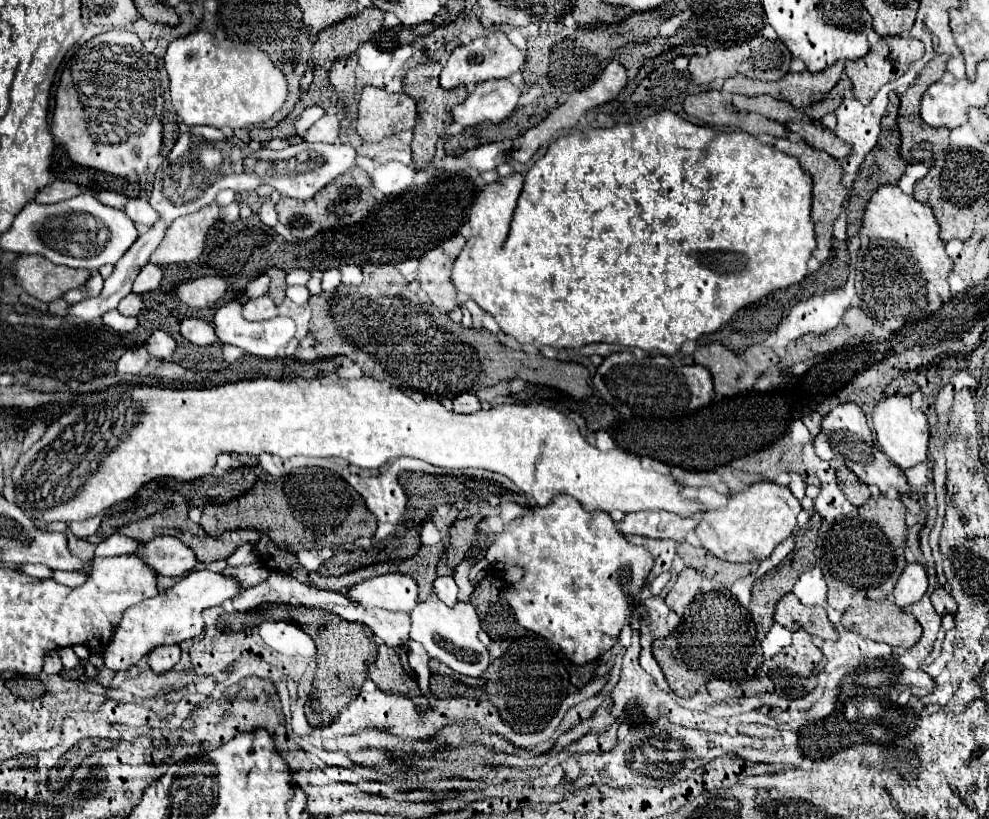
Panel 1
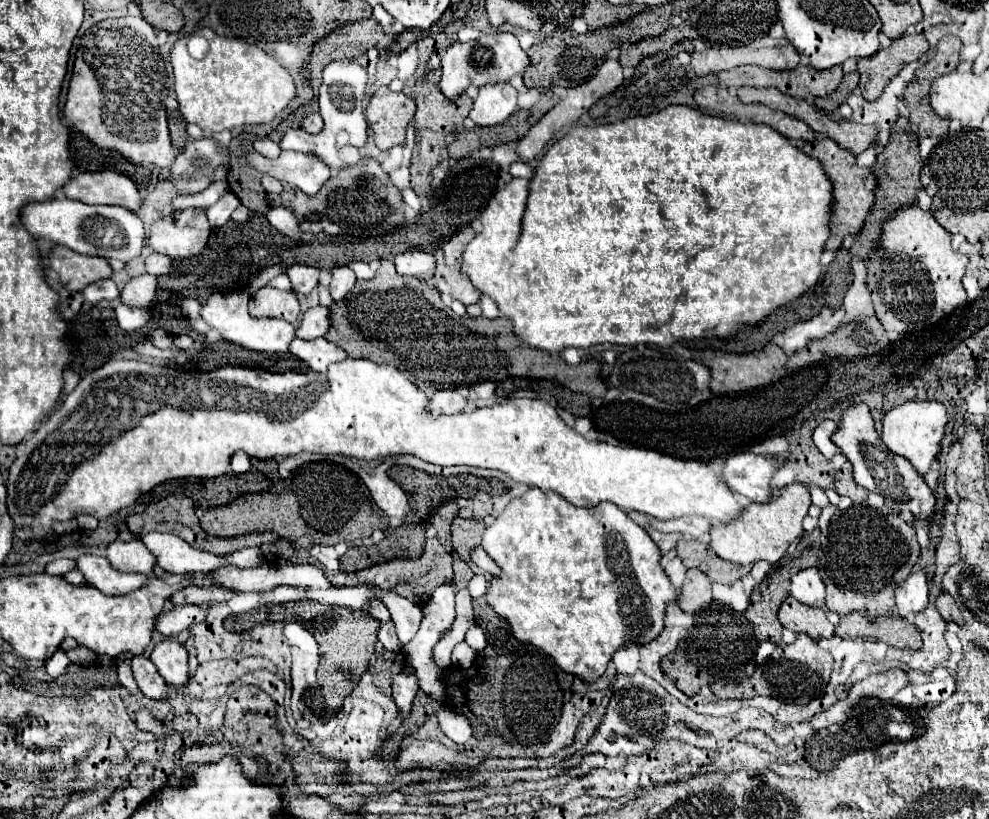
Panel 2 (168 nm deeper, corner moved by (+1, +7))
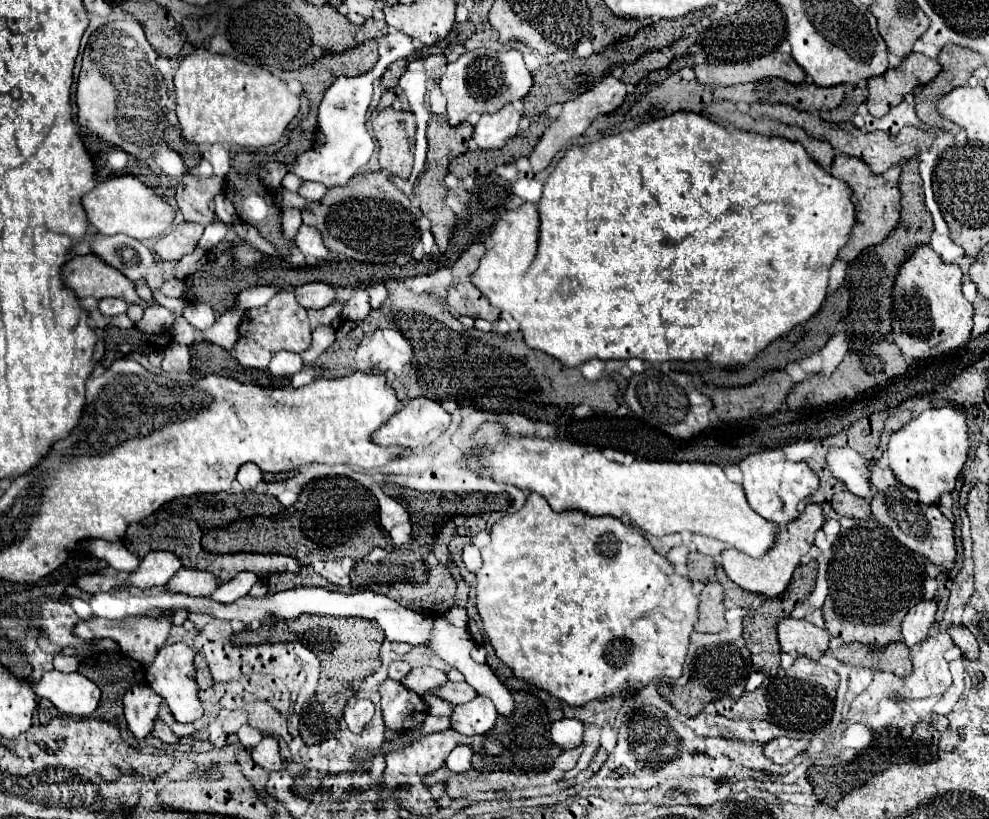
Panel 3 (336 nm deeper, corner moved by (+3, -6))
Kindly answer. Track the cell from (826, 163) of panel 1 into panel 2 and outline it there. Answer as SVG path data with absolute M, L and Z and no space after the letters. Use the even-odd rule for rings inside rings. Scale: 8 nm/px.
M828 137L816 139L816 143L804 143L802 151L806 155L810 155L812 159L818 159L824 165L826 173L830 175L830 179L834 183L834 205L832 205L832 215L834 217L830 219L830 239L826 241L826 249L828 251L838 251L844 237L848 233L856 235L862 229L866 217L870 215L870 209L872 209L874 199L876 199L874 191L878 187L878 179L876 179L876 175L870 167L858 167L856 157Z

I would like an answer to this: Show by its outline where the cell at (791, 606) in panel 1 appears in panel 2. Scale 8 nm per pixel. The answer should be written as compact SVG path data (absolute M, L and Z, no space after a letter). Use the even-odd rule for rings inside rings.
M788 597L782 603L778 619L786 629L794 633L806 633L814 641L830 639L834 635L834 625L826 619L826 613L822 609L802 605L794 597Z

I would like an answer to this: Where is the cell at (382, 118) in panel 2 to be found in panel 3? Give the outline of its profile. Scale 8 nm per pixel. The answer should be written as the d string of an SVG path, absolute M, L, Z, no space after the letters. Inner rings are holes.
M384 108L378 112L372 124L374 136L380 144L380 166L408 178L414 156L414 114L396 108Z

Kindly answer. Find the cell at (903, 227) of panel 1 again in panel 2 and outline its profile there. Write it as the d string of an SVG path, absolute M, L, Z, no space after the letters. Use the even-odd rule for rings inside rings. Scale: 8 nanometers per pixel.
M904 207L892 221L884 223L880 247L866 263L866 287L887 337L898 341L902 338L900 333L918 331L924 325L942 319L956 307L966 305L968 297L962 287L966 263L968 257L952 249L950 233L920 207Z

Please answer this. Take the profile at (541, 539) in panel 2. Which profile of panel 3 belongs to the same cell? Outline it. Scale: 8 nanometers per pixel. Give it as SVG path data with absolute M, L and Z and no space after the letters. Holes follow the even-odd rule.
M532 492L528 494L528 500L522 510L514 514L506 514L500 522L492 526L490 532L490 544L482 548L482 560L484 566L476 572L478 578L478 592L476 592L476 606L478 614L484 622L484 628L488 632L488 638L498 654L498 658L514 670L516 676L536 684L538 688L550 692L552 696L568 702L570 706L582 706L590 700L612 696L626 690L626 682L630 682L632 692L638 692L644 684L650 680L660 678L678 678L682 674L684 656L688 650L688 638L692 632L694 622L698 620L698 596L692 594L692 582L684 576L678 576L674 572L674 566L662 558L642 536L642 532L630 524L622 524L622 520L614 516L588 516L582 512L554 512L548 502Z

